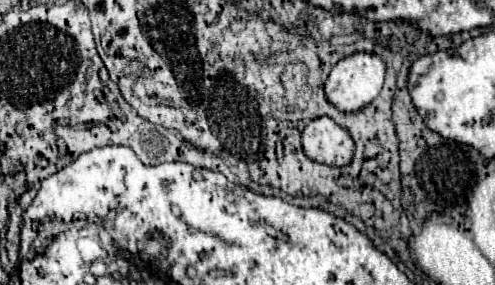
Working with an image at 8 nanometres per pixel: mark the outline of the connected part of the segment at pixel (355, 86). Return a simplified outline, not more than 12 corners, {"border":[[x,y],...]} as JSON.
{"border":[[374,52],[342,58],[324,90],[344,112],[382,90],[386,62]]}

